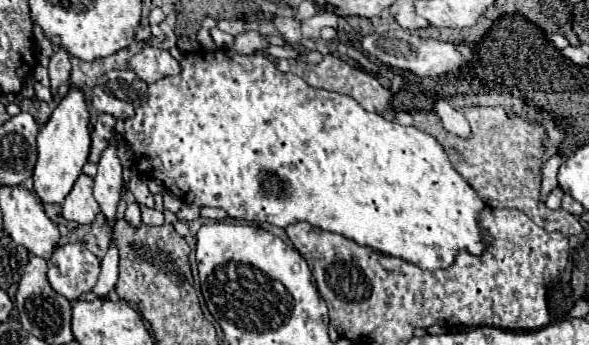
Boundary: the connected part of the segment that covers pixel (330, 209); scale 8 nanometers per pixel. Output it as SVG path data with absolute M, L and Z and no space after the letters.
M216 49L216 51L196 51L184 57L182 61L182 73L176 77L164 77L148 87L148 101L140 109L136 109L136 115L126 119L126 141L132 145L134 151L134 163L138 167L138 173L146 179L160 181L170 193L176 197L206 205L206 207L220 207L234 219L244 221L256 221L256 223L270 223L278 227L286 227L298 221L308 221L310 225L340 233L358 245L366 245L372 249L378 249L382 253L394 255L398 259L404 259L412 265L418 265L420 269L436 271L446 269L454 263L454 257L458 251L468 251L472 255L482 255L486 251L486 235L480 227L480 211L486 207L486 203L478 197L478 193L470 187L470 183L454 169L450 163L444 147L428 133L420 131L418 127L402 127L394 121L384 119L380 113L368 113L362 109L352 97L340 95L326 89L314 89L304 79L300 79L294 73L282 73L278 71L276 63L262 53L252 55L238 55L230 49Z

